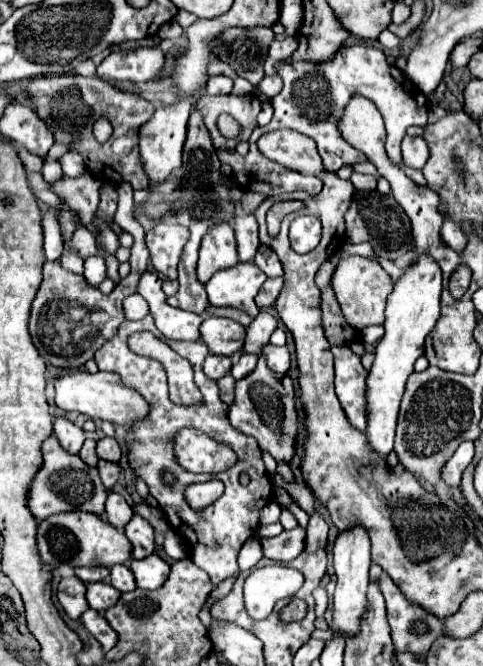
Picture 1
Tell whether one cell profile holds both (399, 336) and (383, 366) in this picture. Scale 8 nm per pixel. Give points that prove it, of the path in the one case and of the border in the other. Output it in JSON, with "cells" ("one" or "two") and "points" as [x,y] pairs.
{"cells":"one","points":[[387,349]]}

